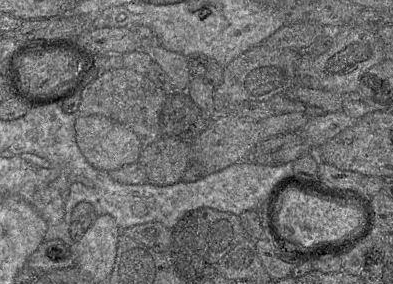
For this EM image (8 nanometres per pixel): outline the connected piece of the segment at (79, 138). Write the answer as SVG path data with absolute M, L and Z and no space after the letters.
M77 115L76 142L86 160L96 169L110 172L138 161L143 145L139 137L125 125L101 115Z

